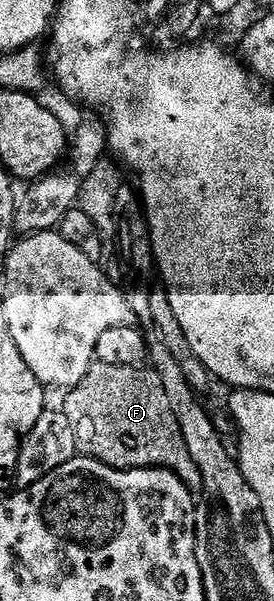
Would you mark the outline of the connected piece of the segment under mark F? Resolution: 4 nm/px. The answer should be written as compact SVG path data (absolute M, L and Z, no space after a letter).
M92 363L86 378L82 378L82 382L78 382L78 386L65 395L68 397L62 404L62 411L66 414L66 418L70 418L70 426L74 426L77 453L91 456L94 460L101 460L111 468L165 468L167 464L179 462L190 475L187 481L189 490L193 494L198 494L202 490L202 474L197 457L192 457L195 456L193 449L188 448L182 438L174 406L170 406L166 386L162 386L162 376L159 371L149 368Z

